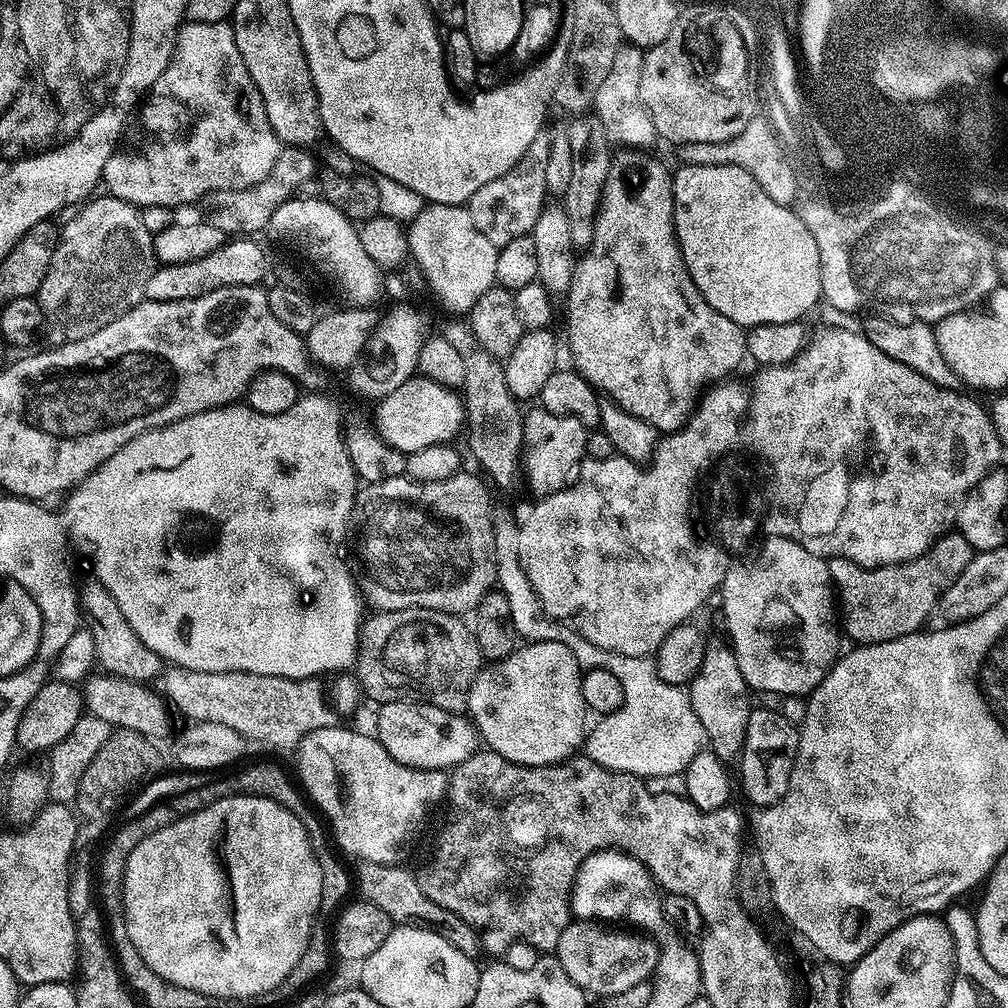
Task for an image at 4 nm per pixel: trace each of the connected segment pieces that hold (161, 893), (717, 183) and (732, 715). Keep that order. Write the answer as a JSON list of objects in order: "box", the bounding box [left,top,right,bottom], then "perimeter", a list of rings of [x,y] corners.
[{"box":[124,796,322,1002],"perimeter":[[[261,796],[222,798],[194,814],[181,816],[170,826],[142,838],[142,842],[134,846],[126,862],[124,913],[128,919],[126,930],[130,934],[130,942],[134,942],[134,950],[138,950],[138,954],[142,954],[142,962],[146,962],[146,966],[150,966],[154,974],[166,978],[166,982],[174,982],[174,986],[198,990],[198,994],[216,998],[252,1002],[257,996],[270,994],[274,986],[282,986],[282,982],[286,982],[286,974],[290,974],[290,970],[298,966],[302,954],[310,951],[308,939],[312,936],[312,919],[321,915],[321,902],[322,866],[318,866],[318,858],[312,849],[312,839],[306,834],[306,826],[302,826],[302,822],[298,822],[298,818],[290,814],[290,810]]]},{"box":[672,164,822,330],"perimeter":[[[684,164],[680,166],[680,169],[675,169],[672,178],[672,193],[674,194],[674,230],[676,231],[676,241],[682,250],[684,265],[694,286],[698,286],[702,298],[706,298],[706,302],[710,302],[710,306],[714,306],[714,310],[718,310],[718,314],[726,314],[726,318],[730,318],[730,322],[739,324],[741,328],[747,330],[754,326],[774,322],[804,320],[807,312],[816,303],[821,303],[822,278],[818,262],[820,244],[814,242],[814,234],[810,234],[810,230],[806,230],[804,217],[796,216],[786,205],[774,202],[774,198],[770,198],[770,194],[766,194],[766,190],[762,190],[762,186],[758,182],[754,182],[754,178],[750,178],[750,174],[746,174],[746,170],[742,170],[738,166],[722,166],[721,164]]]},{"box":[686,642,754,762],"perimeter":[[[712,642],[707,645],[700,670],[690,681],[686,693],[694,706],[694,714],[698,714],[698,722],[702,722],[704,738],[712,753],[724,762],[735,761],[740,755],[740,747],[744,745],[746,726],[754,704],[748,701],[748,683],[746,678],[742,678],[742,670],[738,670],[738,658],[727,643]]]}]

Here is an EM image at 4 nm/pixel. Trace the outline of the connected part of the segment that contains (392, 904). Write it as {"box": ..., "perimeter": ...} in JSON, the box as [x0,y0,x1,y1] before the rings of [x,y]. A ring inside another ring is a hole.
{"box":[354,863,482,958],"perimeter":[[[361,863],[357,872],[354,872],[354,884],[359,895],[366,902],[378,906],[382,914],[392,919],[393,925],[407,926],[410,928],[425,928],[450,942],[450,946],[462,950],[462,954],[476,958],[481,955],[482,945],[480,933],[474,931],[458,914],[438,906],[438,902],[430,902],[426,894],[422,894],[422,886],[415,875],[412,876],[404,866],[393,864],[366,864]]]}

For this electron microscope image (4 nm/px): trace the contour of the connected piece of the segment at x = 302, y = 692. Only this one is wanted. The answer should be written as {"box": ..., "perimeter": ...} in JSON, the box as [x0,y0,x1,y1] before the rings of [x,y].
{"box":[163,666,337,749],"perimeter":[[[172,666],[163,673],[163,680],[165,692],[163,695],[167,703],[175,711],[177,708],[185,716],[185,721],[222,722],[222,726],[230,726],[230,730],[238,730],[238,734],[243,736],[245,741],[257,740],[258,743],[269,744],[272,748],[295,749],[304,736],[316,730],[331,728],[337,723],[336,712],[328,705],[328,700],[324,697],[323,690],[320,689],[321,681],[316,678],[291,680],[290,678],[274,678],[266,674],[199,672]]]}

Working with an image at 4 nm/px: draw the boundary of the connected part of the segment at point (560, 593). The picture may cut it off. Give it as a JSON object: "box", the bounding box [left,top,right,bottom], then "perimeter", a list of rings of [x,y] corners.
{"box":[518,383,747,657],"perimeter":[[[728,383],[711,385],[699,397],[687,423],[678,431],[667,433],[657,441],[656,449],[646,465],[634,460],[628,460],[625,456],[619,454],[605,460],[585,459],[584,463],[580,465],[580,475],[577,476],[576,481],[569,488],[558,490],[558,494],[539,497],[535,501],[536,505],[529,510],[528,517],[519,521],[518,558],[521,559],[522,568],[526,572],[526,576],[530,578],[530,584],[532,584],[538,598],[541,600],[543,613],[546,616],[550,616],[563,624],[568,624],[587,641],[592,642],[594,646],[601,647],[602,650],[613,651],[614,654],[626,656],[651,657],[659,650],[660,643],[666,638],[668,632],[674,630],[676,625],[691,621],[693,619],[691,616],[711,596],[713,599],[714,593],[726,578],[730,567],[730,559],[727,556],[721,556],[720,552],[717,552],[715,548],[701,549],[699,544],[696,544],[693,540],[688,525],[688,492],[690,492],[690,484],[694,480],[694,474],[700,470],[700,466],[704,466],[706,460],[712,454],[716,454],[720,448],[724,448],[724,444],[730,440],[734,422],[738,420],[742,408],[744,408],[744,392],[747,387],[743,383]]]}

